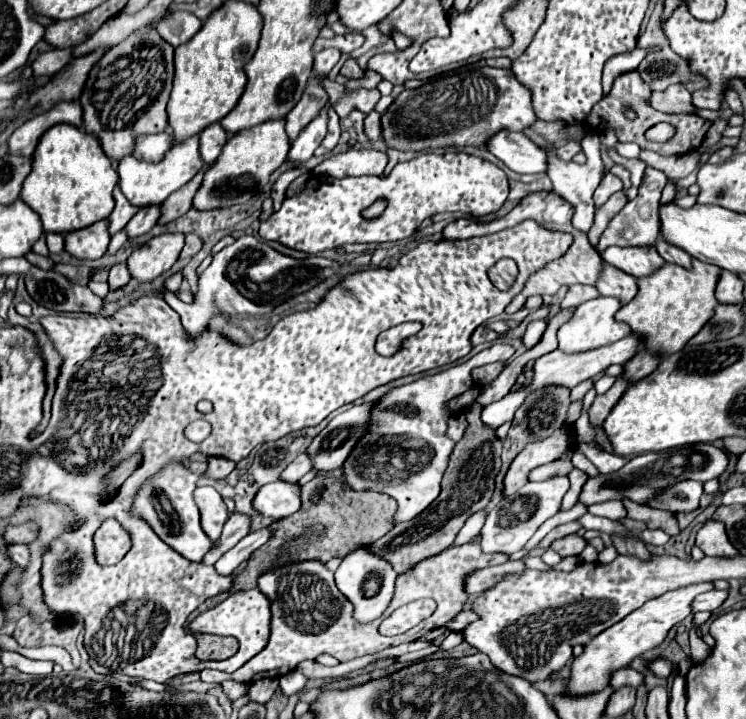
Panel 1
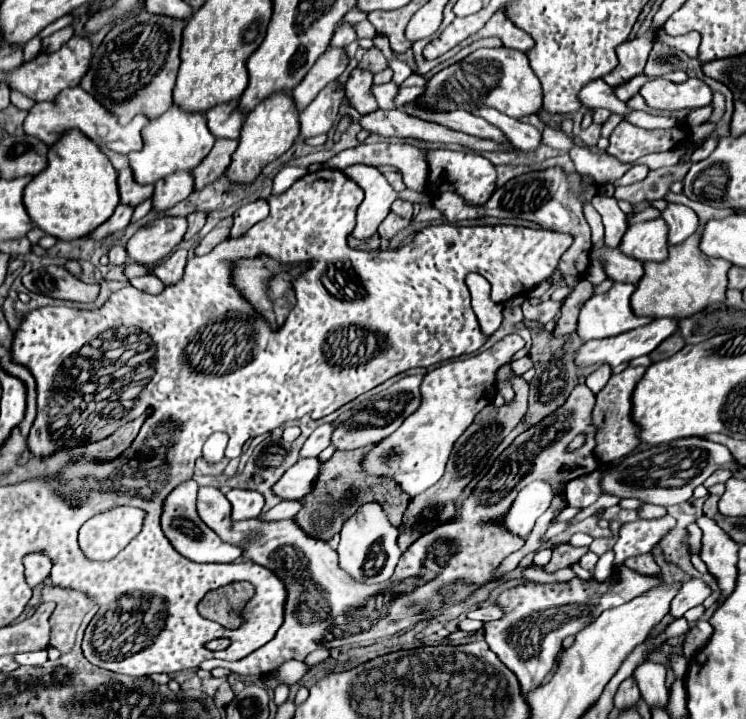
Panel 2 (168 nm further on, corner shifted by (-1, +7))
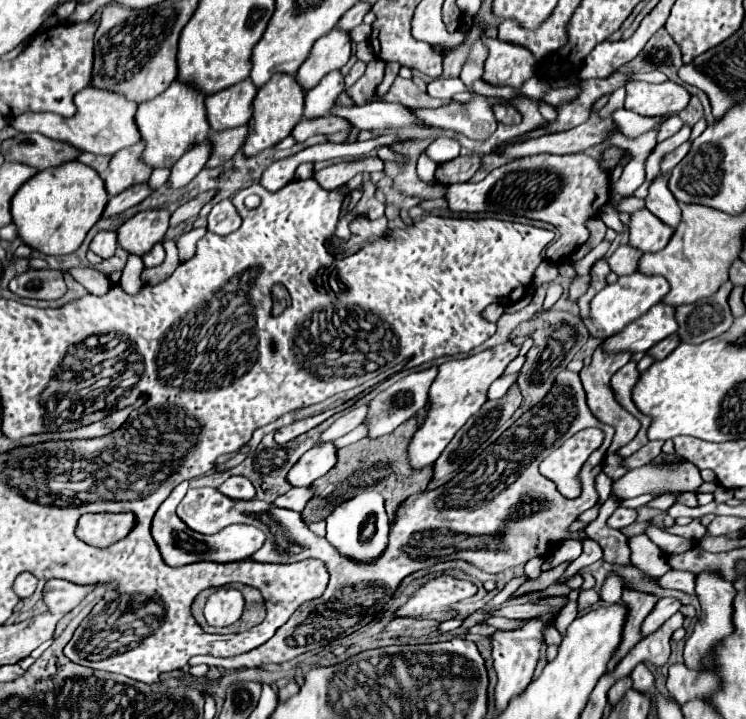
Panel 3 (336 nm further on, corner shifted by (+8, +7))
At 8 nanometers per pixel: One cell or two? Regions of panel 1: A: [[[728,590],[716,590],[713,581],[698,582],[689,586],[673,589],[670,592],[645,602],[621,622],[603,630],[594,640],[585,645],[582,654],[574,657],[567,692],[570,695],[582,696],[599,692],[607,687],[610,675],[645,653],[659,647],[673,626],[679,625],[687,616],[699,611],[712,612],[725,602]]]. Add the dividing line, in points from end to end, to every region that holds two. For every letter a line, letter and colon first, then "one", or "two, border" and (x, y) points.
A: two, border (714, 589), (704, 591), (692, 601), (691, 609), (694, 612)

